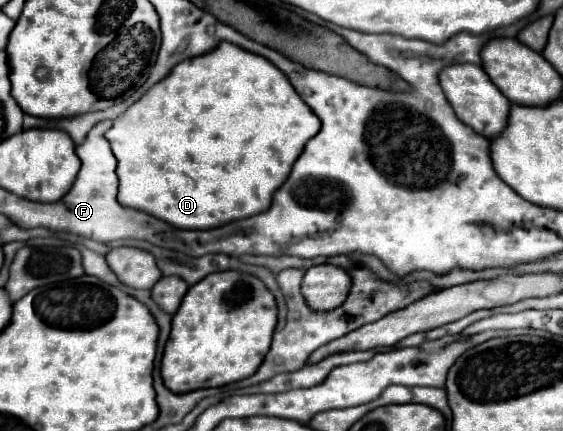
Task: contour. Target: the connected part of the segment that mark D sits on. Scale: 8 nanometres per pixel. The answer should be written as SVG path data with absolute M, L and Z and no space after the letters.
M224 41L208 55L178 63L170 75L130 105L106 133L118 159L118 203L156 215L172 227L192 231L258 215L270 207L274 191L284 185L304 145L318 131L320 119L298 97L280 69L268 59Z

